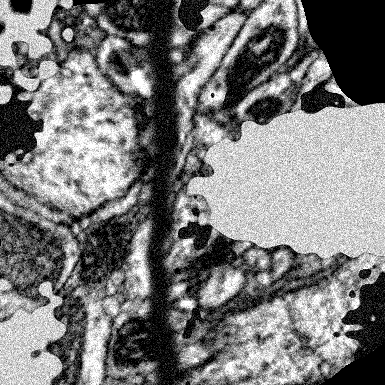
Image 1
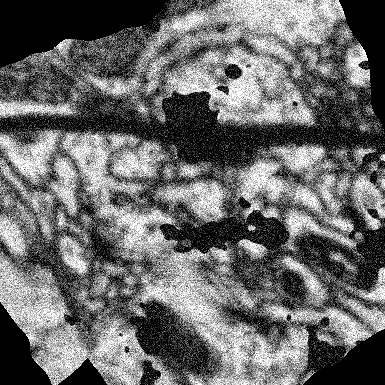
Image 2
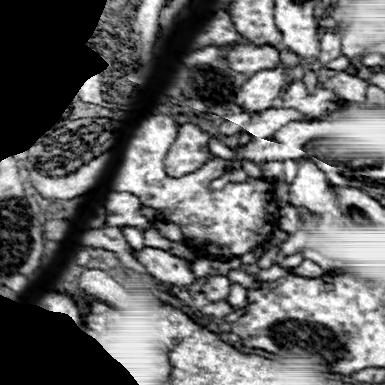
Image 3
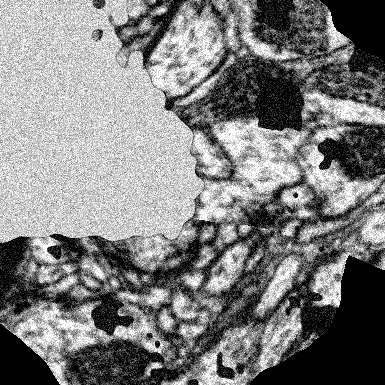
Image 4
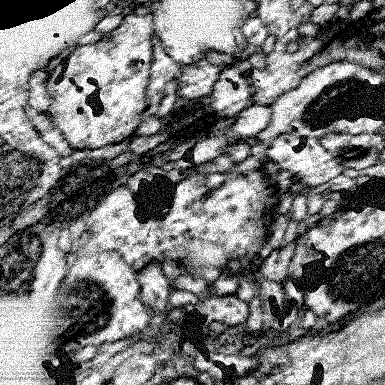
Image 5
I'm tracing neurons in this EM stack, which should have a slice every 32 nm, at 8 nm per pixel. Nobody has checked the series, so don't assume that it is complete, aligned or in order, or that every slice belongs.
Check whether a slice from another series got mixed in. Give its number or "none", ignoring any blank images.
none

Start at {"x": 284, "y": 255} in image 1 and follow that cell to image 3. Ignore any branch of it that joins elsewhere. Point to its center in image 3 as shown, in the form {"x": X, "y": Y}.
{"x": 219, "y": 309}

